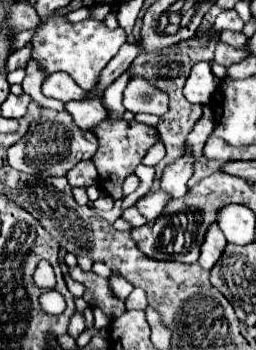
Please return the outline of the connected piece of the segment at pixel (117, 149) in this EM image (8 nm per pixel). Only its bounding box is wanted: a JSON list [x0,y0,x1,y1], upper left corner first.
[91,117,157,201]

